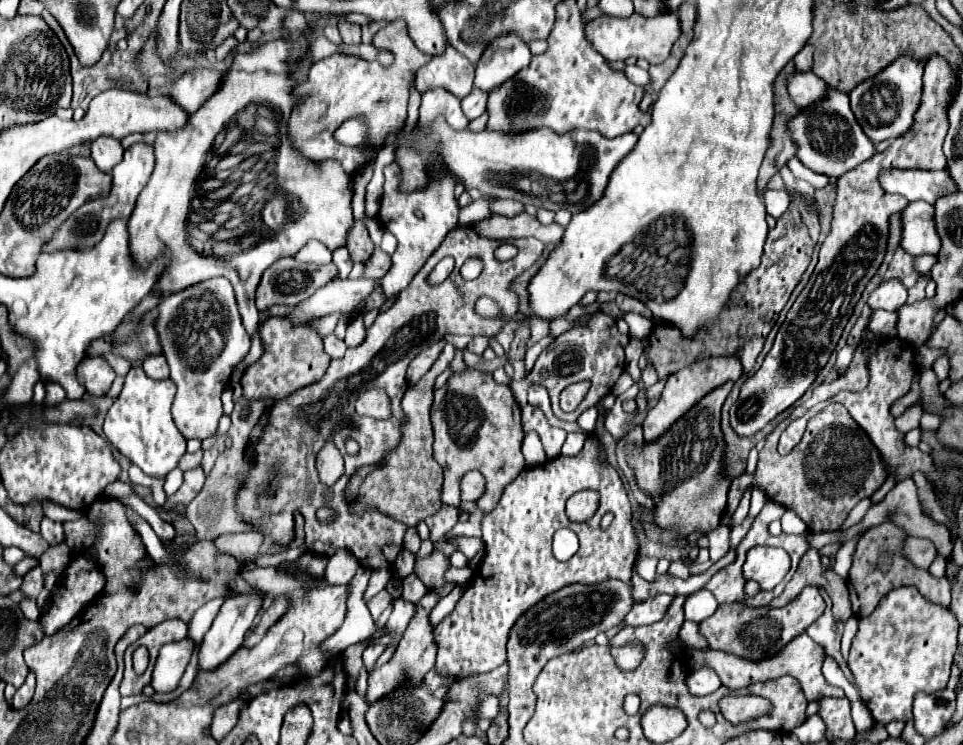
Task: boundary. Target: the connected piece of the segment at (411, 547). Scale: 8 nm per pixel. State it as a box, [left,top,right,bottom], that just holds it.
[405,529,421,553]

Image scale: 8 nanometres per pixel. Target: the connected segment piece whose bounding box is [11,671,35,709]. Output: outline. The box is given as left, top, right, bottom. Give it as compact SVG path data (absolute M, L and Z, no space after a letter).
M29 671L27 679L25 679L25 685L21 685L13 695L13 701L11 701L13 709L21 709L23 705L27 705L33 697L33 691L35 691L35 673Z

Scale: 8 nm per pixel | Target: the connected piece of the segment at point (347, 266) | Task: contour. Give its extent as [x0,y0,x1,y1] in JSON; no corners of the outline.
[333,247,353,279]

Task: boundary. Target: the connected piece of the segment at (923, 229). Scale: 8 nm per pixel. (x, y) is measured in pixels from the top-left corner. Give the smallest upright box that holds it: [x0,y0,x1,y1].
[901,203,939,257]

